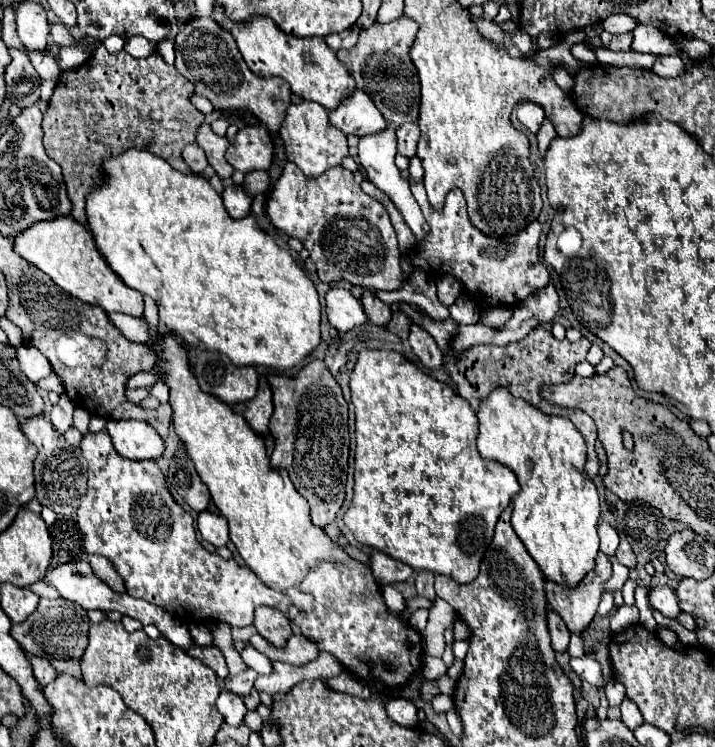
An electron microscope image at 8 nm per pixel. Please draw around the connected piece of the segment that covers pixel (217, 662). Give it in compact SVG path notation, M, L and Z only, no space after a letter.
M190 646L186 652L188 652L192 658L198 658L200 662L204 662L208 668L212 668L218 678L222 678L222 676L228 674L224 656L222 656L222 652L218 650L218 646L204 646L204 648L200 648L200 646Z

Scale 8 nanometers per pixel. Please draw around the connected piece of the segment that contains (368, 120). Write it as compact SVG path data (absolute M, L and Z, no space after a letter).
M356 90L352 98L344 100L338 110L330 112L330 124L340 128L344 134L376 134L388 128L388 122L380 114L380 110L374 106L374 102L362 92Z

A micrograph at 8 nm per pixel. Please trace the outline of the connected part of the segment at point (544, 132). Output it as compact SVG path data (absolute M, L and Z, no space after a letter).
M544 120L542 128L540 128L540 132L538 132L538 146L540 146L542 156L546 154L546 150L548 150L548 146L550 146L550 142L552 142L554 138L556 138L556 130L554 130L552 122L550 122L550 120Z

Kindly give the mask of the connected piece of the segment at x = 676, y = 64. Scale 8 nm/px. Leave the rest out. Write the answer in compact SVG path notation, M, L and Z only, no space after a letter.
M668 54L666 56L658 56L656 62L652 64L652 72L662 76L662 78L678 76L678 74L682 74L682 68L684 68L684 64L682 64L680 56L668 56Z

